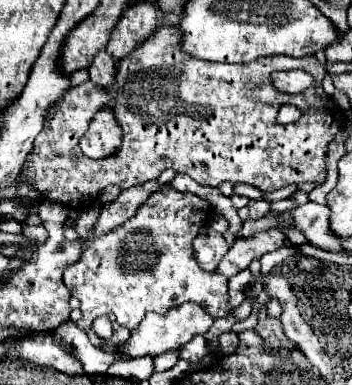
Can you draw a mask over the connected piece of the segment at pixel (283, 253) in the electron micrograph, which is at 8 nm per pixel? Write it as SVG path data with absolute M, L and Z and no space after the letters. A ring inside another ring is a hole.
M280 248L276 251L264 254L260 258L261 273L262 275L268 275L274 267L284 262L285 260L298 253L296 248Z

